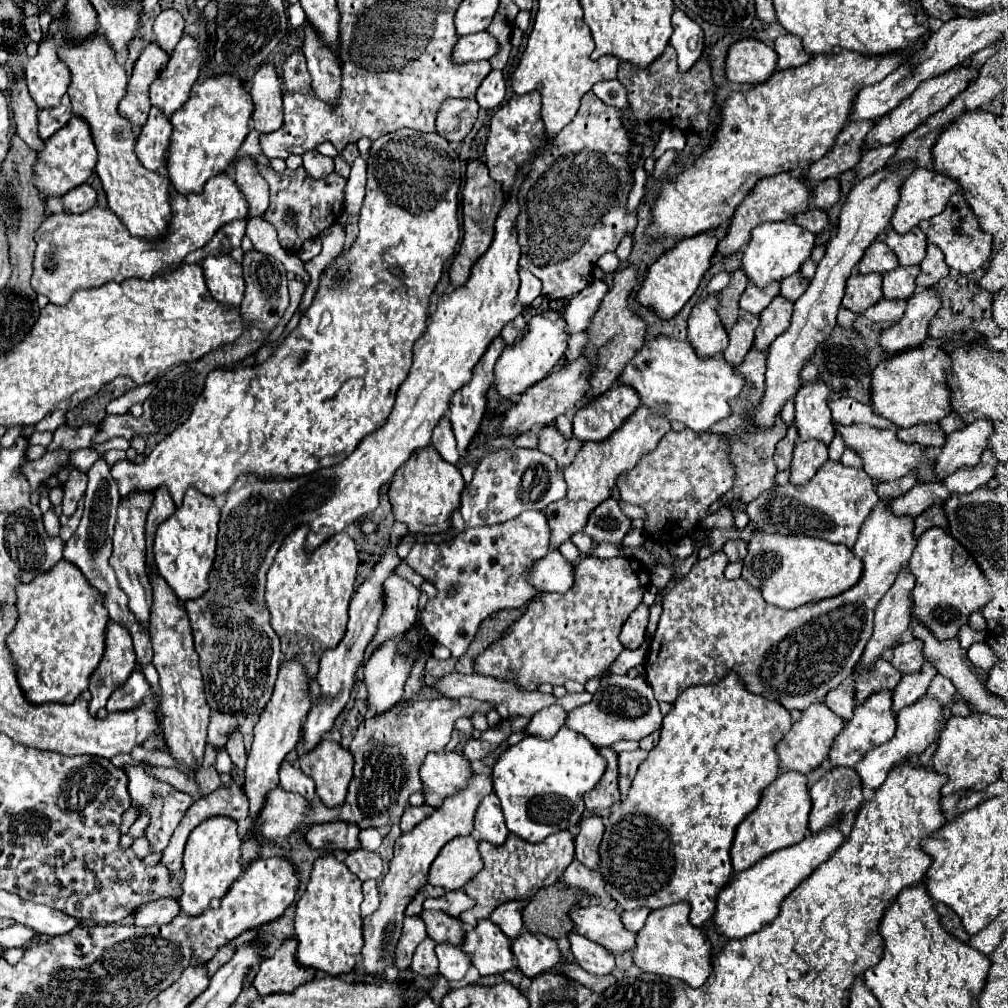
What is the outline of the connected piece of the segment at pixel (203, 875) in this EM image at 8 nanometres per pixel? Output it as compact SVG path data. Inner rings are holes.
M213 816L199 824L185 846L183 856L183 894L179 896L181 912L187 916L199 916L209 908L213 898L223 898L231 886L241 876L241 840L237 836L237 822L227 820L227 816Z

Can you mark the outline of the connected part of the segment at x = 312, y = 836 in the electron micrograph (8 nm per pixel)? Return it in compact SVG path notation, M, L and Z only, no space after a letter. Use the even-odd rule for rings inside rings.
M325 822L325 824L313 824L311 830L307 832L307 844L311 848L325 848L329 852L335 850L357 850L361 848L359 842L359 832L357 824L351 822Z

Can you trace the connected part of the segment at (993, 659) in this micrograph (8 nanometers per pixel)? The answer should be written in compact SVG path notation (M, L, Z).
M976 642L967 651L967 657L974 666L988 672L998 660L993 649L986 642Z

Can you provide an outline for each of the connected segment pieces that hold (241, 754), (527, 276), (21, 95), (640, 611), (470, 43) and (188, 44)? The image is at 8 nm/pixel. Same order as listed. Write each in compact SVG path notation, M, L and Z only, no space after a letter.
M235 730L235 732L229 736L229 742L227 742L225 748L227 748L227 754L231 756L233 764L235 764L239 770L243 770L243 768L245 768L245 758L247 758L247 754L245 754L243 736L241 736L239 730Z
M519 270L519 278L521 278L521 286L517 298L523 306L529 306L541 294L541 282L527 270Z
M23 78L15 80L9 88L9 94L11 94L11 108L15 114L13 118L17 126L17 136L23 142L27 142L35 152L41 152L45 148L45 140L39 136L39 122L37 122L39 108L31 100L25 80Z
M639 604L639 608L635 608L635 612L627 618L623 630L621 630L621 644L625 648L639 648L641 642L645 640L645 630L647 630L647 624L649 624L649 606L645 604Z
M487 30L471 34L471 36L463 36L453 50L453 60L455 62L467 62L467 60L489 60L491 56L495 56L495 52L499 50L499 42L495 40L495 36L487 34Z
M183 36L175 46L169 64L157 76L157 80L149 88L151 104L161 108L167 116L171 116L177 108L181 108L191 92L199 76L203 56L199 52L199 44L191 36Z

